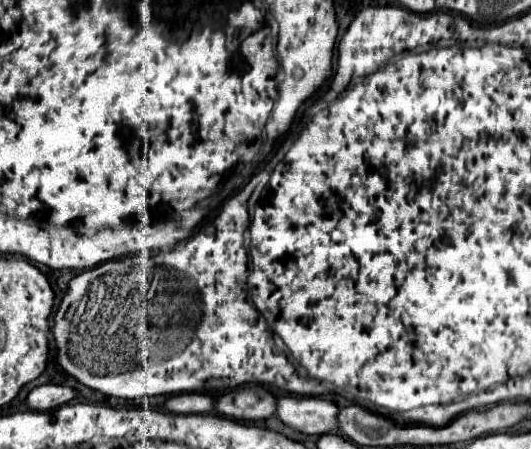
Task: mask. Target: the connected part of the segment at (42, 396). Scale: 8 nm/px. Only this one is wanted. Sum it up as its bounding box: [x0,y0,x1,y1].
[26,384,76,410]

